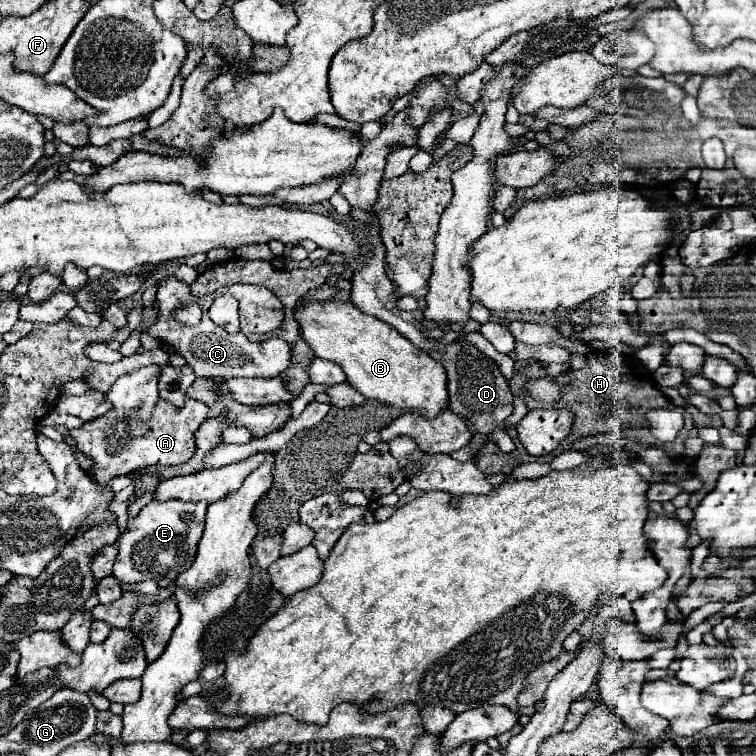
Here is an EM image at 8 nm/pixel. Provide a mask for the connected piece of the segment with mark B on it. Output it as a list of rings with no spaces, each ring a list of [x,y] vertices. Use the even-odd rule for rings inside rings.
[[[308,302],[298,310],[296,322],[302,328],[302,338],[310,344],[316,356],[340,364],[346,380],[364,398],[372,398],[424,418],[436,418],[448,408],[446,372],[442,364],[428,352],[414,348],[414,344],[386,322],[364,314],[352,302]]]

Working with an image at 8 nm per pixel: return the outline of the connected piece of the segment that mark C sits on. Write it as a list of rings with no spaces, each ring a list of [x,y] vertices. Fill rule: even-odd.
[[[174,276],[160,280],[158,298],[156,298],[160,316],[158,316],[156,324],[148,328],[148,332],[158,336],[162,342],[174,346],[178,352],[182,352],[186,362],[196,370],[196,376],[214,376],[214,378],[226,378],[226,380],[228,378],[276,378],[276,376],[280,376],[290,366],[292,346],[280,338],[270,338],[266,342],[250,342],[242,336],[242,332],[228,334],[226,330],[216,326],[208,316],[208,308],[214,302],[214,298],[216,298],[216,294],[204,296],[204,298],[192,296],[190,286],[176,280]],[[190,302],[198,302],[202,308],[200,330],[192,328],[192,326],[184,326],[182,322],[174,320],[174,310],[188,306]]]

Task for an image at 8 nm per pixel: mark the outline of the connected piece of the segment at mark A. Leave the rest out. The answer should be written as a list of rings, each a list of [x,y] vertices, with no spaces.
[[[186,398],[182,408],[176,408],[166,400],[158,400],[152,418],[146,424],[130,420],[124,412],[110,410],[98,420],[70,430],[70,436],[74,438],[76,448],[94,460],[94,480],[100,486],[106,486],[114,476],[126,476],[136,466],[178,466],[190,460],[194,454],[194,432],[206,420],[206,414],[206,404],[192,398]]]

